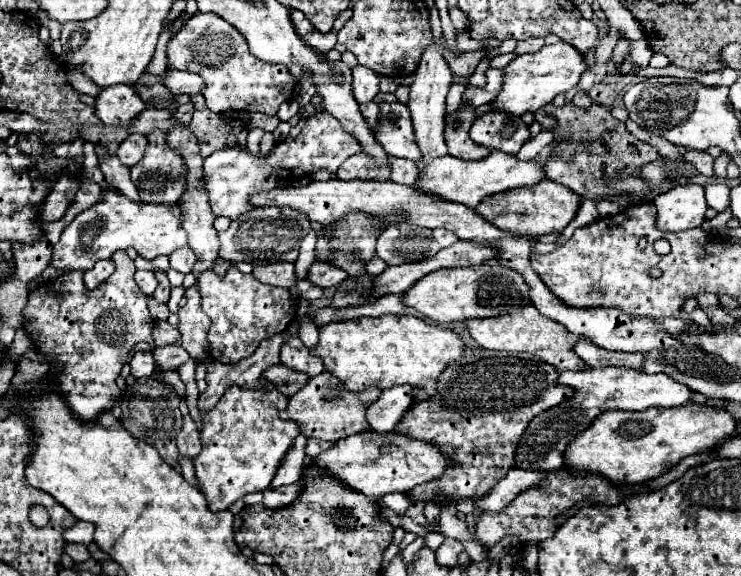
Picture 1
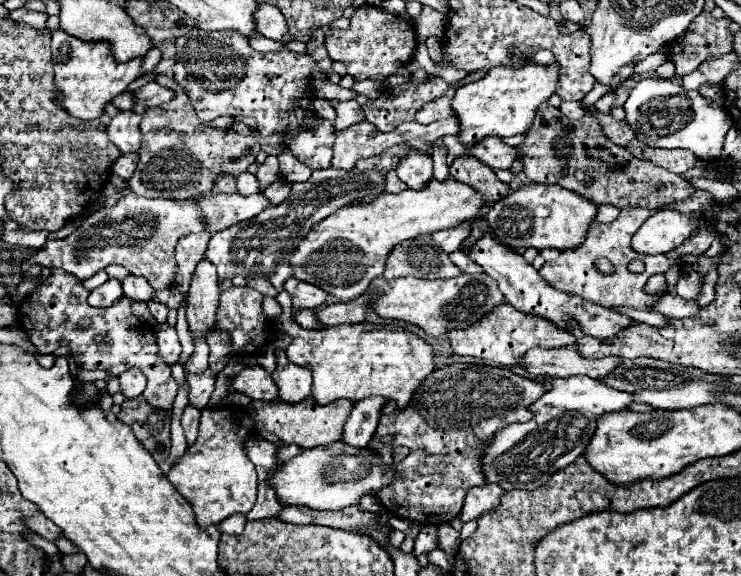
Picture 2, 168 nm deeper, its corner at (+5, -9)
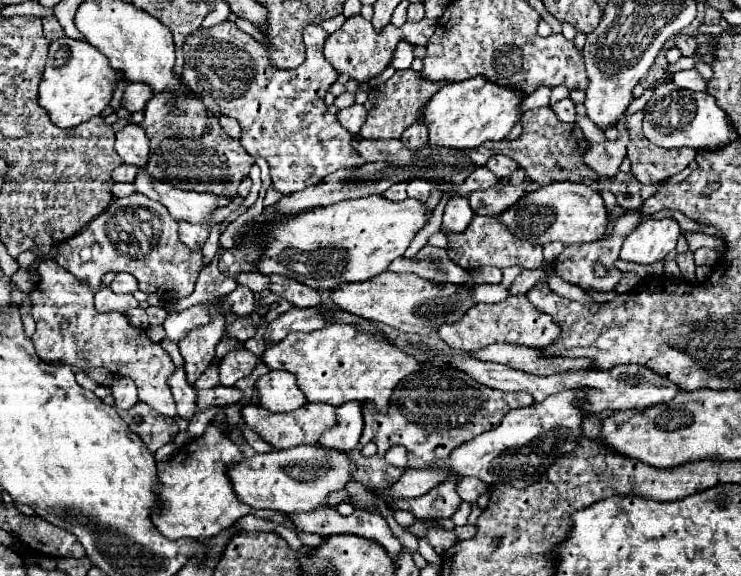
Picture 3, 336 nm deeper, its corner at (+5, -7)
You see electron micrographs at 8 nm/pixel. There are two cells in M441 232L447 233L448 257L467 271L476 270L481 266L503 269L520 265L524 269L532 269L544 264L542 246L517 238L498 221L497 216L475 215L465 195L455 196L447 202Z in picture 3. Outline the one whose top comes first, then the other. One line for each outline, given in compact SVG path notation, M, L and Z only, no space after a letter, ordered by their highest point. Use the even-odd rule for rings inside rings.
M465 195L455 196L446 204L441 232L456 234L465 232L474 218L475 214L472 212L468 198Z
M475 215L465 232L447 233L447 254L453 262L470 271L481 266L507 268L520 265L524 269L538 268L544 264L543 247L517 238L498 221L497 216Z

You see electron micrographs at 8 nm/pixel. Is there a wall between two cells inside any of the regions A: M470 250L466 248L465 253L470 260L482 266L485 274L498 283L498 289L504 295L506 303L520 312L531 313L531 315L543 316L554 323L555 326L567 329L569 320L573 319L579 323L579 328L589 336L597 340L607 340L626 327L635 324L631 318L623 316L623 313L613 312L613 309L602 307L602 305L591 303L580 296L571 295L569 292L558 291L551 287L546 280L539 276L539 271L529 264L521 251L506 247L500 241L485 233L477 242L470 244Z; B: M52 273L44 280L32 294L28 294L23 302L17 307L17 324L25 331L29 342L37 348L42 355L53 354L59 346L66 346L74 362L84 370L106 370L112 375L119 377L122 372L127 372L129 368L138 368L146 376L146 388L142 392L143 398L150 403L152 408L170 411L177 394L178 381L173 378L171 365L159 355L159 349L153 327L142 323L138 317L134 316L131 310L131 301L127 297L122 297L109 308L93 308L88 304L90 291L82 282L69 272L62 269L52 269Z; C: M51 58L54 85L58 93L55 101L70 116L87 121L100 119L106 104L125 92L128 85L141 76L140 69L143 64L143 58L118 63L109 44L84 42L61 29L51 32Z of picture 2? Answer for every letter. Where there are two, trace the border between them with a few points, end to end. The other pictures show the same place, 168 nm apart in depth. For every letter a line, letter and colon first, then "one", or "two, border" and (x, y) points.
A: one
B: one
C: one

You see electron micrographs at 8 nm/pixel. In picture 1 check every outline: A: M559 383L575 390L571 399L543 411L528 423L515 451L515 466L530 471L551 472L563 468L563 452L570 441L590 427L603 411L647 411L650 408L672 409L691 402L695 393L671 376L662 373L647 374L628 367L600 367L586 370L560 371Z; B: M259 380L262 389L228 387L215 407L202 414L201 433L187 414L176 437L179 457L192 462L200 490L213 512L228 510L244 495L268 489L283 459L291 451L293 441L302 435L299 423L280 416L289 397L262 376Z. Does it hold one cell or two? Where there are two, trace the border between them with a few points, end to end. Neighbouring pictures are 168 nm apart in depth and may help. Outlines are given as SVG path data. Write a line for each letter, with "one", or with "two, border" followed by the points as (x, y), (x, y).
A: one
B: two, border (200, 433), (201, 447), (193, 462)

